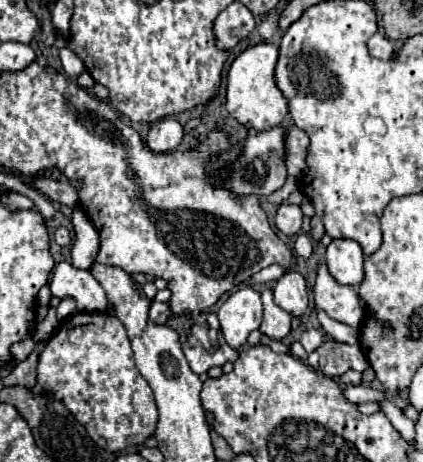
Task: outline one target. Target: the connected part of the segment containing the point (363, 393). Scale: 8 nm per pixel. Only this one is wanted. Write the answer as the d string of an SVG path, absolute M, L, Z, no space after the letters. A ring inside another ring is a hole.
M348 385L348 387L342 387L342 395L346 401L350 403L366 403L366 401L382 401L384 399L384 393L380 391L374 391L370 389L368 385Z

